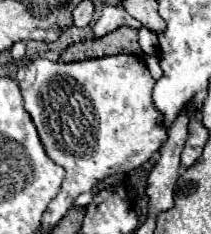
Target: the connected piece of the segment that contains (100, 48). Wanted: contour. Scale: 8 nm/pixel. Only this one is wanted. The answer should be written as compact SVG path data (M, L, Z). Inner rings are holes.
M120 27L118 31L112 31L110 35L104 35L100 39L74 43L60 55L60 61L74 63L74 61L96 59L96 57L106 57L106 55L118 55L118 53L128 53L128 55L142 53L138 45L138 29Z

